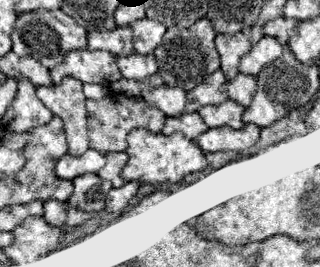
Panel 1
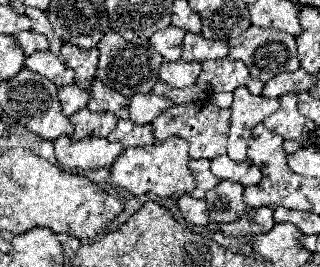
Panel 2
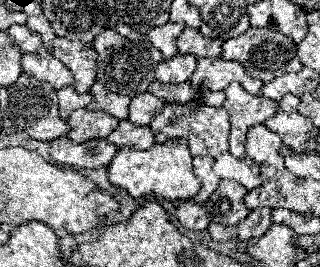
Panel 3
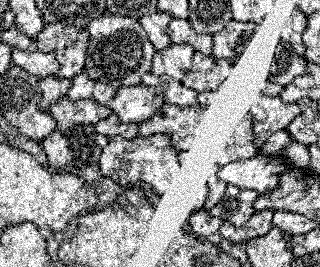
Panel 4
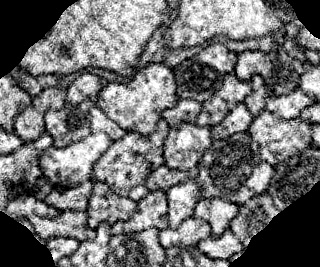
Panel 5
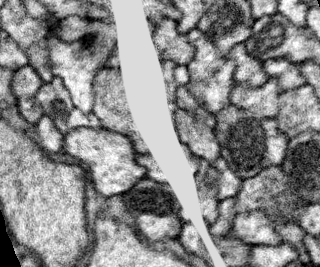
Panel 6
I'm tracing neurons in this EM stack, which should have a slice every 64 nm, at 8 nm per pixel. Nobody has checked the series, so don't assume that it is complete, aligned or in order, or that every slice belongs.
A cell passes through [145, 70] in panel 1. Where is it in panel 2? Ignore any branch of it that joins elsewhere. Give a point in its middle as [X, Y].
[183, 74]

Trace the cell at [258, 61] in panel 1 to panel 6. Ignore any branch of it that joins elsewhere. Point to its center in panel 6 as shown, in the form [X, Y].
[254, 228]

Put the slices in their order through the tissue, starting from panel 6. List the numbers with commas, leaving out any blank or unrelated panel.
6, 5, 4, 3, 2, 1

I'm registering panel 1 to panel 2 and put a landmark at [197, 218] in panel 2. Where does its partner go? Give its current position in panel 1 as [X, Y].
[117, 205]

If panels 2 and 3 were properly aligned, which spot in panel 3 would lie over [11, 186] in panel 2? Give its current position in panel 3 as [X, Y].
[7, 181]

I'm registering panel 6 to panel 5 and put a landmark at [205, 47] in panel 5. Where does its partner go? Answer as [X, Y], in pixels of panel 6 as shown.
[140, 226]

